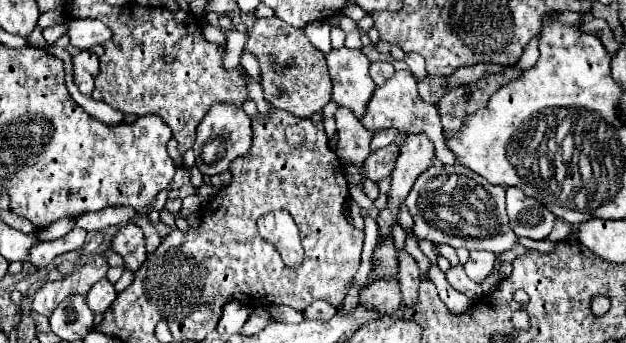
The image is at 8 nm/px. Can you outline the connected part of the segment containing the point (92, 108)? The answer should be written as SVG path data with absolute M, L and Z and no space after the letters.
M47 46L47 50L53 52L55 56L59 56L59 58L65 62L67 90L69 90L71 98L73 98L87 114L91 114L91 116L97 120L108 125L115 125L119 124L119 122L123 122L124 115L121 114L121 112L115 110L115 108L111 108L111 106L105 104L105 102L95 102L91 96L83 96L83 94L77 90L77 86L73 84L73 66L71 66L71 58L69 58L69 52L67 52L67 50L55 48L55 46Z

